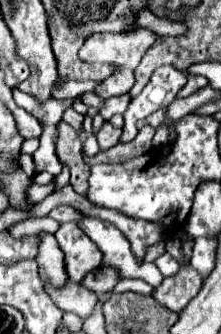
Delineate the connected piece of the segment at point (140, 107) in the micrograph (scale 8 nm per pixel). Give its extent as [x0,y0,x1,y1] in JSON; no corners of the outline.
[119,67,187,143]

